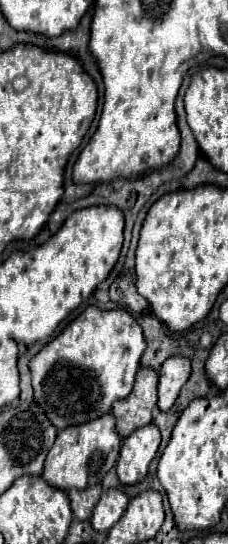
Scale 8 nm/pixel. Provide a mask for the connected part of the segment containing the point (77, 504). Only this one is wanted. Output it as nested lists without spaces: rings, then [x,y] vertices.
[[[92,486],[92,488],[86,488],[86,490],[70,490],[68,496],[70,496],[70,502],[72,502],[72,512],[78,520],[90,520],[92,516],[92,510],[98,502],[102,494],[102,486]]]

